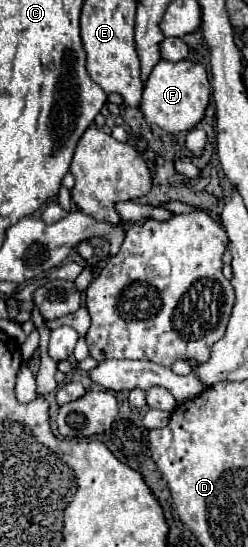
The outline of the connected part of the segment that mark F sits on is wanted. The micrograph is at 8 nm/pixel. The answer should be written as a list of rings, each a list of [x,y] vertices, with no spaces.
[[[189,59],[177,63],[159,61],[145,83],[139,109],[147,123],[159,125],[169,133],[181,133],[181,131],[191,131],[197,123],[205,119],[209,97],[211,97],[211,83],[207,69],[201,63]]]

